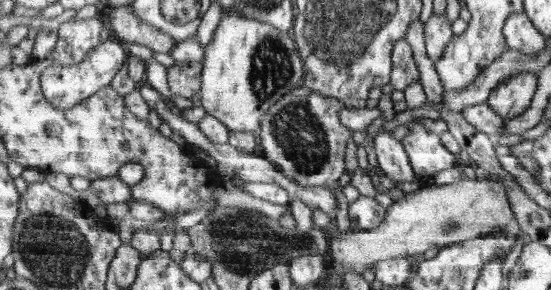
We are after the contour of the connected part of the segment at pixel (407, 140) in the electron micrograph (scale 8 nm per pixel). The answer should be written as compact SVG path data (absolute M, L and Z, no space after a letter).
M419 119L408 122L409 133L402 138L402 144L410 157L415 175L421 181L431 179L441 170L458 165L457 156L443 145L441 135L433 134Z

